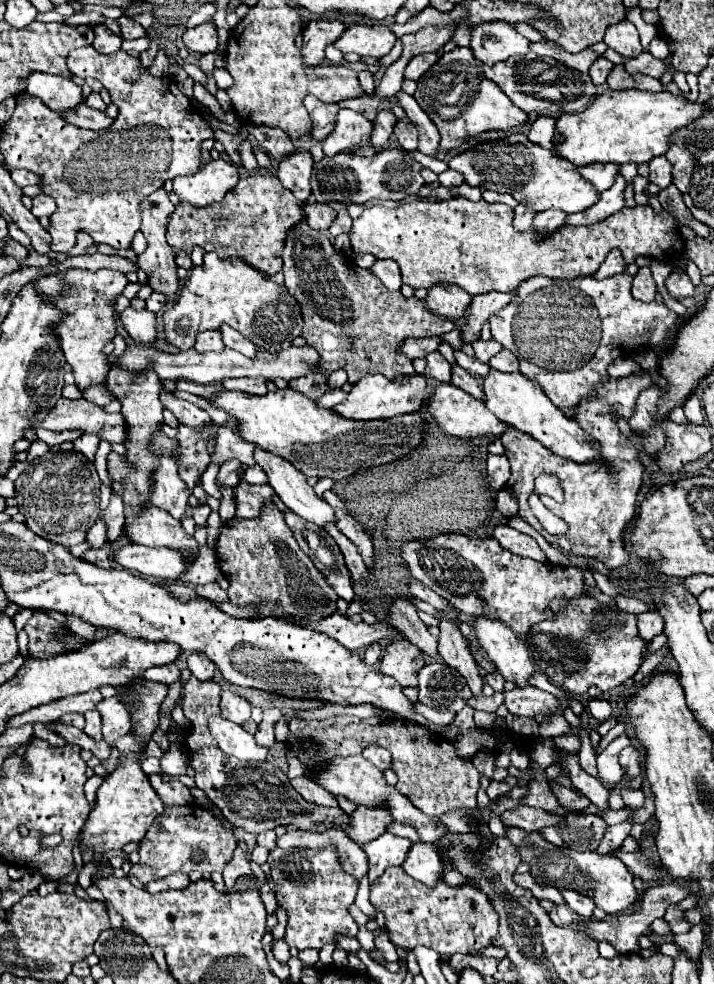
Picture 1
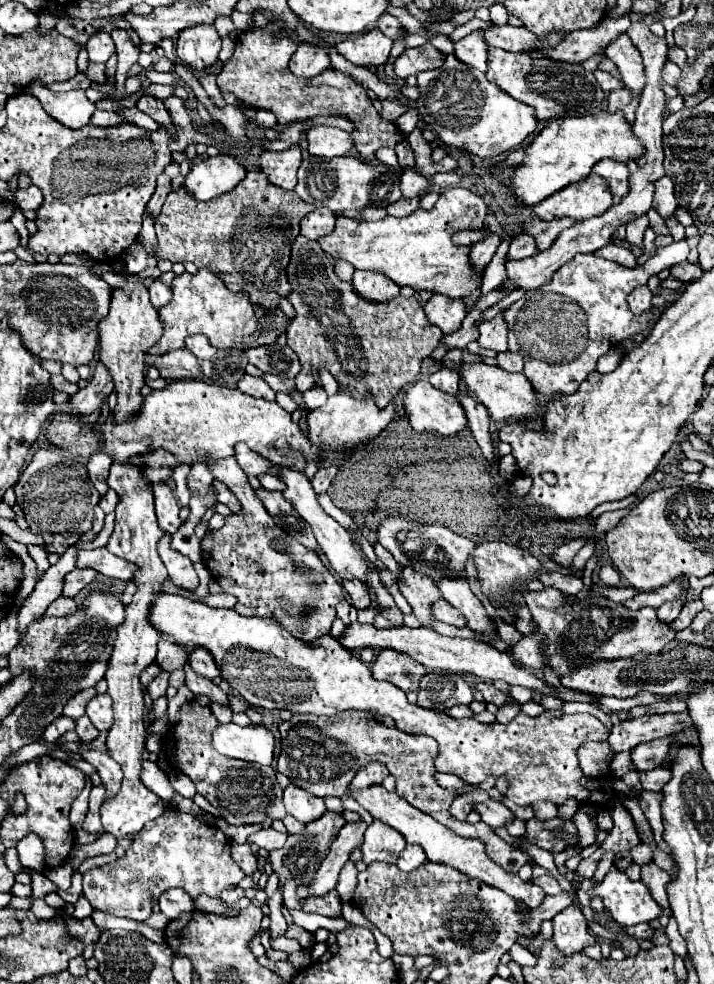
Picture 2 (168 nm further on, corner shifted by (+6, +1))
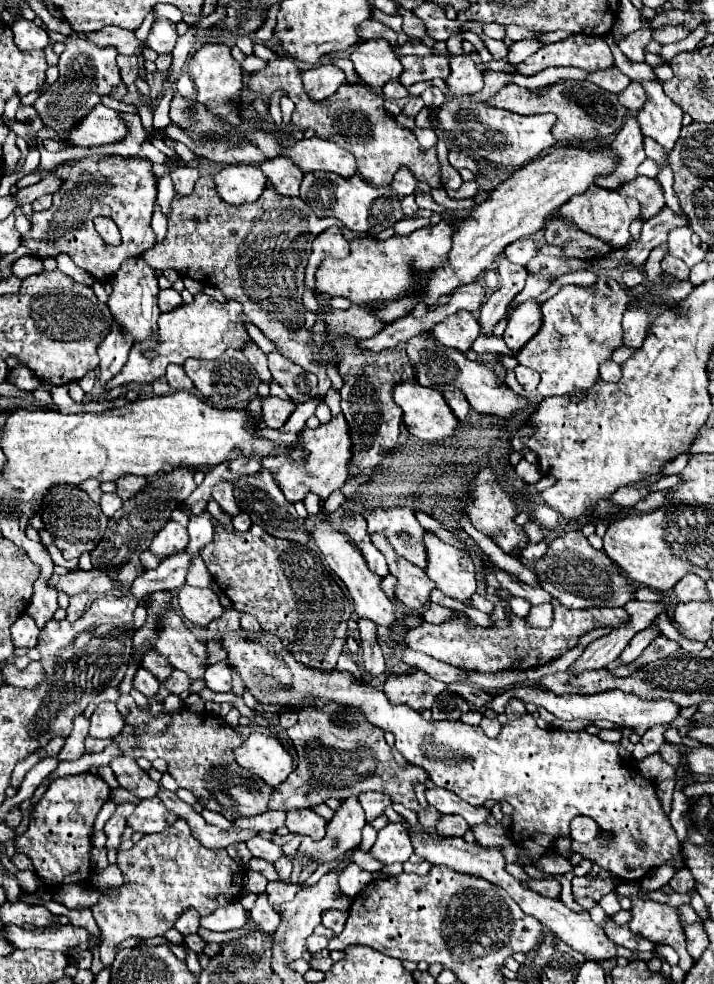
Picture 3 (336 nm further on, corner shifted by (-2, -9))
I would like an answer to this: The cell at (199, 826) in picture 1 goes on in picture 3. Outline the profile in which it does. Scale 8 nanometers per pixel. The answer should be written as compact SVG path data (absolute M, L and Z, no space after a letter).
M182 817L160 833L144 835L130 851L118 851L118 867L128 883L120 887L118 897L112 899L100 895L98 905L92 907L104 939L104 945L100 945L100 959L104 965L114 961L112 947L120 941L132 935L146 939L164 937L166 931L174 927L180 913L196 909L200 915L210 915L218 907L236 899L242 891L240 867L226 849L210 851L202 847L192 837L190 827Z

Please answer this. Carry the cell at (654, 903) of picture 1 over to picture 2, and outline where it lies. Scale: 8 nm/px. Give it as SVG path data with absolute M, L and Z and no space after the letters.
M568 905L554 917L554 943L564 953L582 951L596 943L594 933L586 927L586 919L576 905Z

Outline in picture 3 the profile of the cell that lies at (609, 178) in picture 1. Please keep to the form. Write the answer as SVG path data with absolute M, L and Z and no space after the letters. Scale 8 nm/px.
M636 177L636 181L630 181L626 185L622 185L618 189L620 195L624 197L634 197L640 201L642 205L642 215L646 219L654 217L656 213L660 213L660 209L666 205L664 201L664 191L662 185L658 183L658 179L648 179L648 177Z

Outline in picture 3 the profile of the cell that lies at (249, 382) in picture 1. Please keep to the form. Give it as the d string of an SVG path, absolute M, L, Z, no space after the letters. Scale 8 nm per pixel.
M266 397L262 401L262 413L264 413L264 425L270 429L280 429L288 417L294 411L294 403L288 399L278 399L278 397Z

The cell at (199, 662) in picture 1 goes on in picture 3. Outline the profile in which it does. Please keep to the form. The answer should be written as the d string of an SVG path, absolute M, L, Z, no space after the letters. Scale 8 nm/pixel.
M226 661L210 665L204 673L206 687L216 693L230 693L232 691L232 675L230 673L232 673L232 669Z

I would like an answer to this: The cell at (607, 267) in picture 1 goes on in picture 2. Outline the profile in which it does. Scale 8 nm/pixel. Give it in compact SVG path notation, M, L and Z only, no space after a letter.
M608 243L608 245L600 247L600 251L594 251L594 255L600 255L600 257L614 261L614 263L620 263L624 267L636 267L636 257L628 249L624 249L622 245Z

